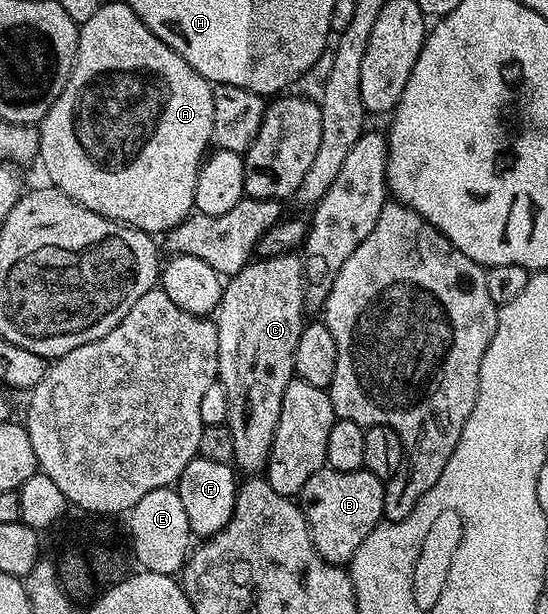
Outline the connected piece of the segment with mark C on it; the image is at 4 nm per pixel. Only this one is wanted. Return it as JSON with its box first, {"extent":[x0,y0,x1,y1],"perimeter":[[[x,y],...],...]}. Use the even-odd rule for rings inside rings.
{"extent":[215,254,307,473],"perimeter":[[[297,254],[254,259],[243,270],[228,277],[224,285],[221,305],[215,313],[219,334],[217,378],[227,390],[227,425],[234,443],[232,463],[242,473],[260,473],[269,461],[275,426],[279,426],[279,410],[283,410],[283,390],[287,390],[295,378],[295,346],[299,346],[299,334],[307,323],[306,287],[305,266],[302,257]]]}

